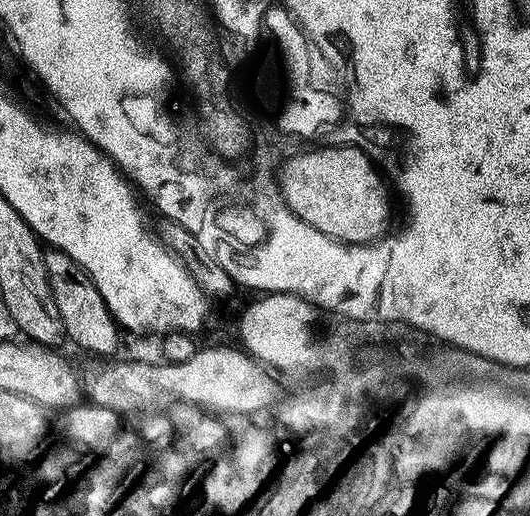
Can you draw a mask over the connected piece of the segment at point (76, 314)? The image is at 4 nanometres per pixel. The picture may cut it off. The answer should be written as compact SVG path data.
M54 249L42 252L43 265L47 274L49 289L57 305L57 313L63 322L66 338L72 339L83 351L92 351L95 357L111 357L119 347L121 328L109 313L107 302L101 297L97 285L71 257Z

